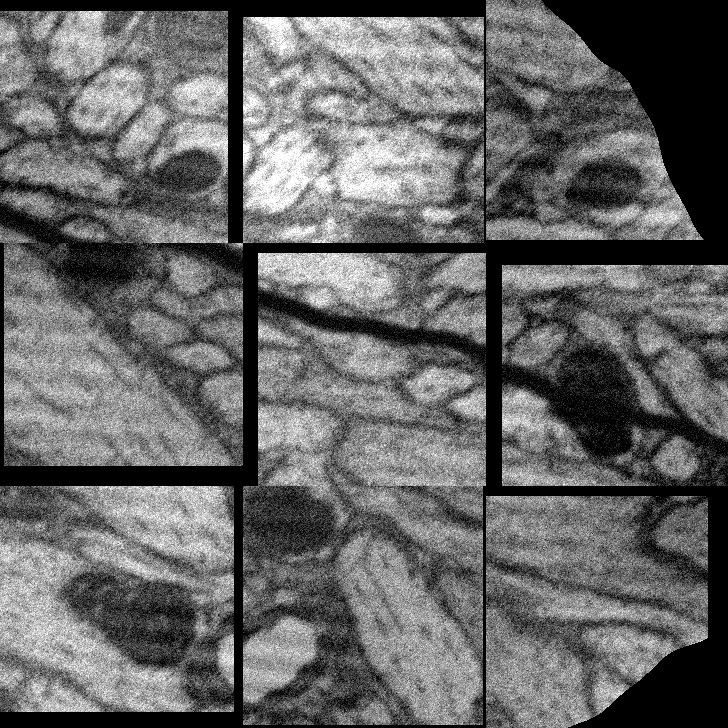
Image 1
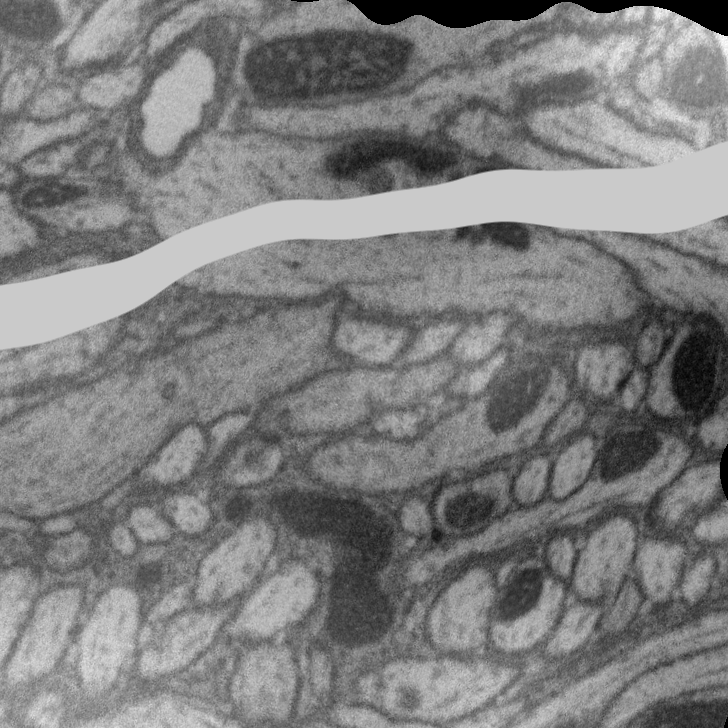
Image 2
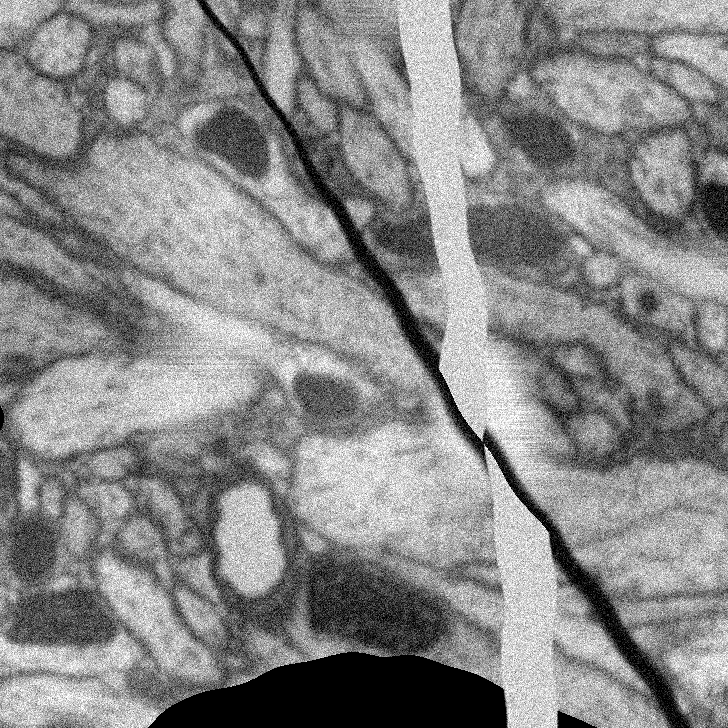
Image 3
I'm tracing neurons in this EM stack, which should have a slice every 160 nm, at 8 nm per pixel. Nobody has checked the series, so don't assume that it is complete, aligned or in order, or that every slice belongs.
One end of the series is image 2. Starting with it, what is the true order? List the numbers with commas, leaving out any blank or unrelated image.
2, 3, 1

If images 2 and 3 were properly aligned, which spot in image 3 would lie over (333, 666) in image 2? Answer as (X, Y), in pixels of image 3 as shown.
(547, 117)

